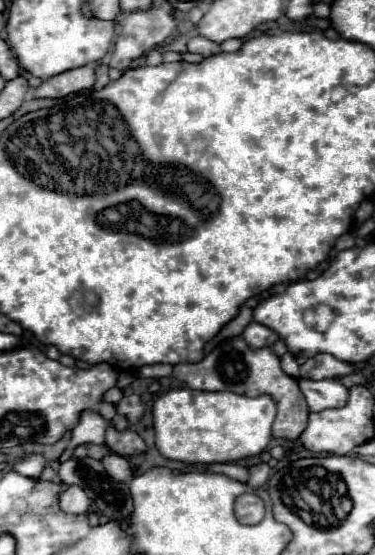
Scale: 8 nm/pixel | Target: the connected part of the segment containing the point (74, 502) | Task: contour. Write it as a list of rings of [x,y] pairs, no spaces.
[[[71,485],[65,493],[61,493],[61,509],[67,515],[83,515],[87,507],[89,507],[89,499],[81,487]]]

